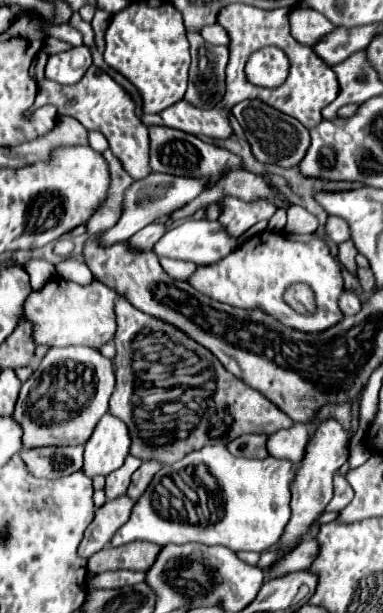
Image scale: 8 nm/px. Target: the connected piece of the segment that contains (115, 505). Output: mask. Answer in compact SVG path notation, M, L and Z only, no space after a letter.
M122 495L118 499L106 501L96 511L94 521L88 525L88 529L84 533L84 539L82 539L80 549L78 549L80 557L88 559L96 551L104 549L110 543L110 539L116 533L116 529L122 527L128 521L132 507L134 507L134 501L128 495Z

